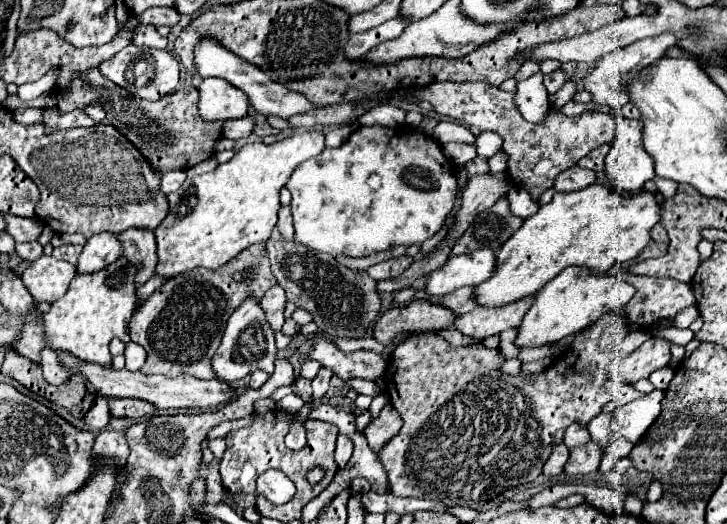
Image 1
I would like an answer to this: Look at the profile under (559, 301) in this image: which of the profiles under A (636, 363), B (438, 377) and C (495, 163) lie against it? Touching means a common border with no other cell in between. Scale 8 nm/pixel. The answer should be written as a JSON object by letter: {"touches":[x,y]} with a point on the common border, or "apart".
{"A":"apart","B":{"touches":[629,283]},"C":"apart"}

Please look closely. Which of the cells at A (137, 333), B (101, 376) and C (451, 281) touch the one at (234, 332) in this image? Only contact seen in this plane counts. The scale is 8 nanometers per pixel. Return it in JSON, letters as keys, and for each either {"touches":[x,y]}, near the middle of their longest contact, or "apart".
{"A":{"touches":[223,334]},"B":{"touches":[222,380]},"C":"apart"}

